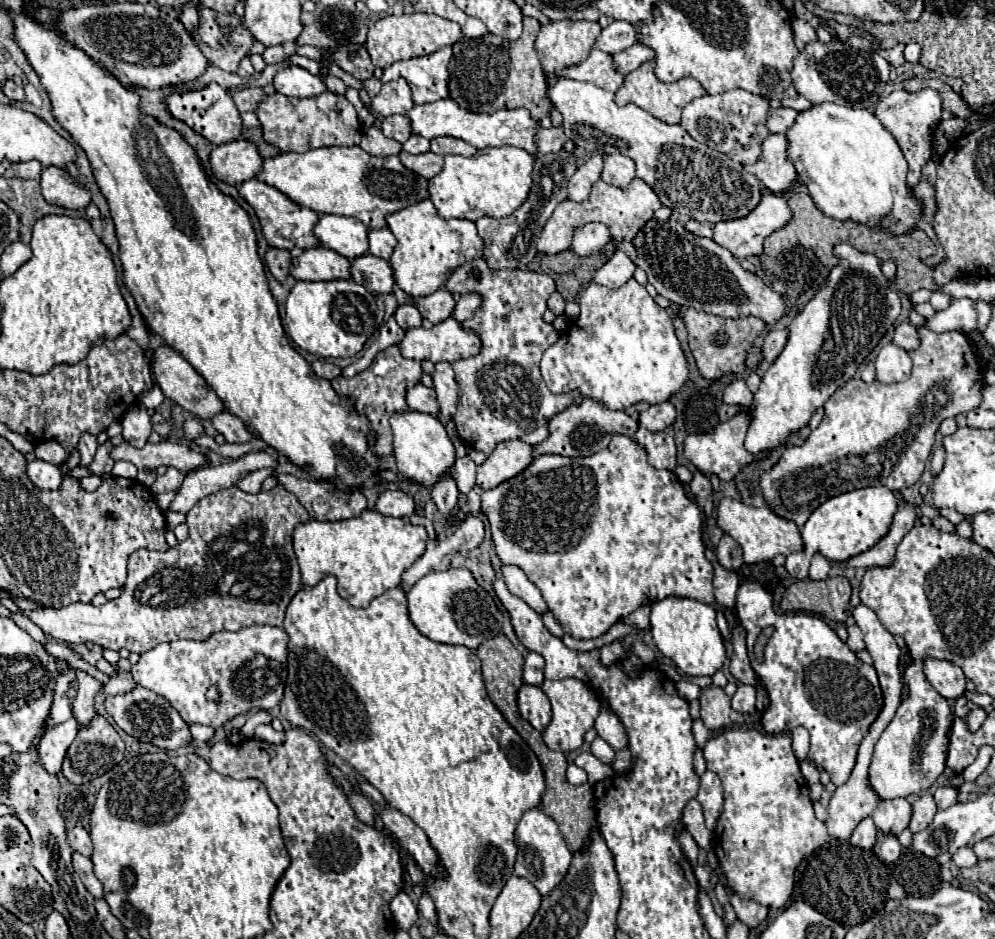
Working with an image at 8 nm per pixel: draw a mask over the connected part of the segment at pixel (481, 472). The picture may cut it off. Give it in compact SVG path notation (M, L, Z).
M506 440L496 446L488 460L478 466L476 484L484 490L496 488L498 484L514 478L518 472L532 464L532 444L522 440Z

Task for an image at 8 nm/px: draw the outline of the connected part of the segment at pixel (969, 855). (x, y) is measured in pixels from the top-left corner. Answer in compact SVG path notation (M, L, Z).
M960 848L954 856L952 856L952 862L960 868L968 868L968 866L974 866L978 862L976 854L970 850L970 848Z

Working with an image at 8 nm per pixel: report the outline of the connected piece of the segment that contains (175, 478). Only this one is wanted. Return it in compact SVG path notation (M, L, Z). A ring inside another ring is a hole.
M168 467L165 474L157 476L150 487L150 491L156 495L164 492L172 492L172 490L178 490L178 486L182 484L182 478L184 478L184 476L182 476L176 468Z

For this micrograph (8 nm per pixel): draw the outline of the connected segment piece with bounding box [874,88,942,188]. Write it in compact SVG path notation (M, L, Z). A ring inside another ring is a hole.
M924 88L914 94L906 90L894 90L878 102L874 114L902 148L904 158L908 162L908 186L914 188L920 182L922 166L932 158L932 126L938 124L942 116L940 94L934 92L932 88Z

